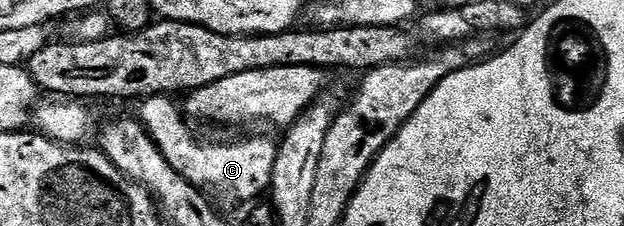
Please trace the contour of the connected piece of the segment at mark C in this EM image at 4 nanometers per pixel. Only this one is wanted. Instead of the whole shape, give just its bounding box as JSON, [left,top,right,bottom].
[141,94,277,201]

